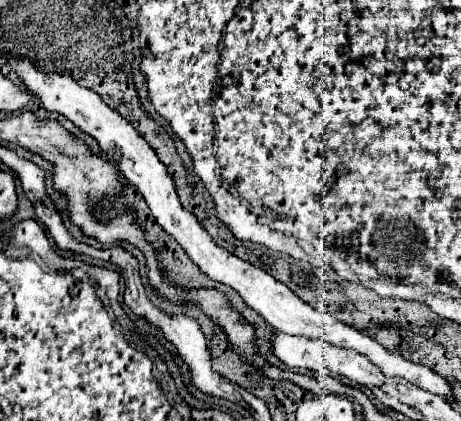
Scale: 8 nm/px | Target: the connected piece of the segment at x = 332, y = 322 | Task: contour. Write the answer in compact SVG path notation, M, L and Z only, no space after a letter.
M20 59L16 63L16 75L24 81L24 85L36 97L42 99L42 103L48 111L56 111L56 113L68 117L80 131L88 133L90 137L94 137L98 141L100 149L106 155L110 155L110 159L116 163L120 173L142 193L142 197L146 199L150 213L154 215L158 225L180 243L180 247L190 255L190 259L200 267L202 273L206 273L210 279L220 281L224 285L230 285L234 291L238 291L238 295L246 301L246 305L252 307L254 311L258 311L266 319L266 323L270 323L276 331L284 331L288 335L304 335L304 337L312 337L312 339L326 337L334 345L342 345L342 347L348 347L348 349L354 349L354 351L366 355L374 365L380 365L380 369L384 373L388 373L388 377L404 377L406 381L414 383L416 387L420 387L424 391L444 395L444 379L440 375L436 375L434 371L430 371L428 367L406 361L398 351L394 351L394 353L386 351L372 337L360 333L358 329L354 329L342 321L336 321L330 313L322 313L322 311L316 311L314 307L310 307L306 301L302 301L298 295L294 295L284 283L278 283L264 269L254 267L254 265L242 261L240 257L220 249L212 241L212 237L202 229L198 219L190 211L182 209L178 195L176 195L176 189L174 189L174 181L168 175L162 161L158 159L158 155L154 153L154 149L138 135L138 131L124 117L120 117L114 109L110 109L100 99L100 95L96 95L92 89L78 85L68 75L60 77L56 73L42 73L28 59Z

